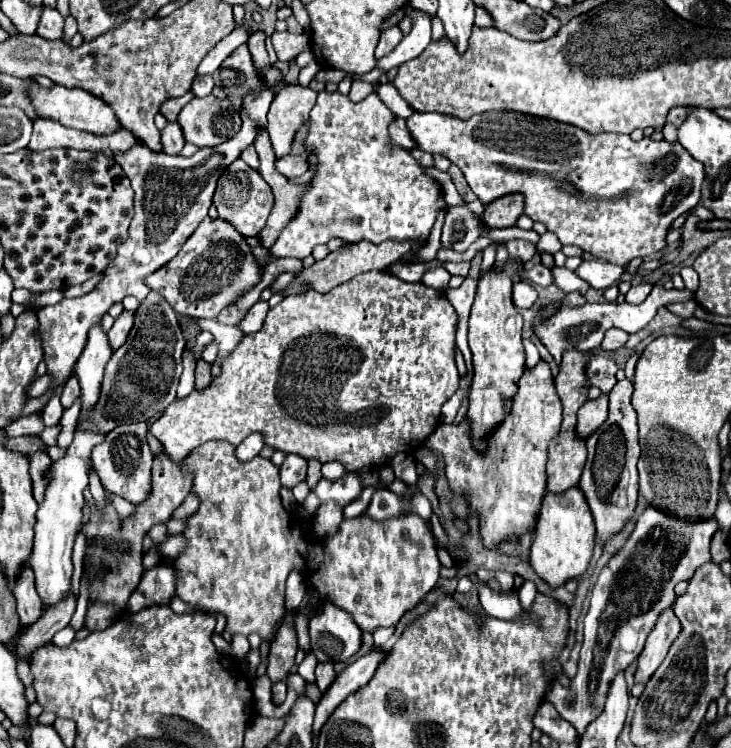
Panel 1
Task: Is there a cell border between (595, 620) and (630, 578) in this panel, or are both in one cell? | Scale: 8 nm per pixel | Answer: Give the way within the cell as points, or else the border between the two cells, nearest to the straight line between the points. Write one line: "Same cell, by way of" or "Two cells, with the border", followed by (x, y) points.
Same cell, by way of (591, 620), (603, 596)

